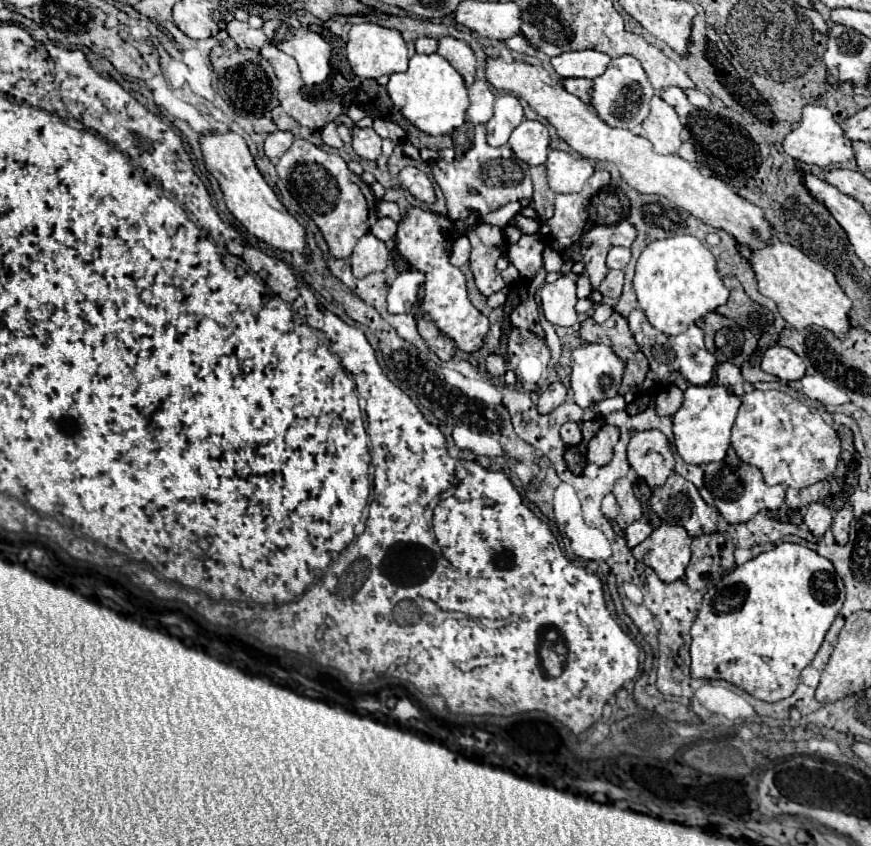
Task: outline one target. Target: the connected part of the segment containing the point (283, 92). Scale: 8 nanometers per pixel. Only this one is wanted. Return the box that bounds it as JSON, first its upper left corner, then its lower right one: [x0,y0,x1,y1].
[261,43,343,129]

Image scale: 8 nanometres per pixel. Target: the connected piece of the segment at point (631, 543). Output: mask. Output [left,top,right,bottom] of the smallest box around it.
[625,519,651,549]

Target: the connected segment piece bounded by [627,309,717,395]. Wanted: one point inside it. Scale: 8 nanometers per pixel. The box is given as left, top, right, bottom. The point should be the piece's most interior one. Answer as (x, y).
(686, 353)

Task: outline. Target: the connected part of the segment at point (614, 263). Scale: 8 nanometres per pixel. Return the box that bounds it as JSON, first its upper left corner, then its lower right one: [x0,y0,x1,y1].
[607,247,631,269]

